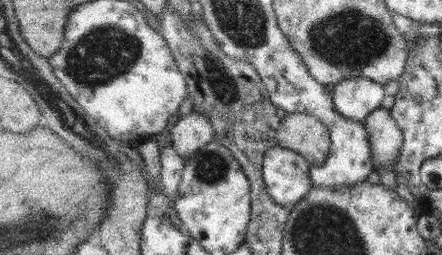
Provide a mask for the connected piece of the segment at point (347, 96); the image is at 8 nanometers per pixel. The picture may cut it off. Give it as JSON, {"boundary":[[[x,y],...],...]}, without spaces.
{"boundary":[[[353,77],[338,82],[333,88],[334,105],[345,118],[357,122],[377,110],[385,98],[381,83],[367,77]]]}

